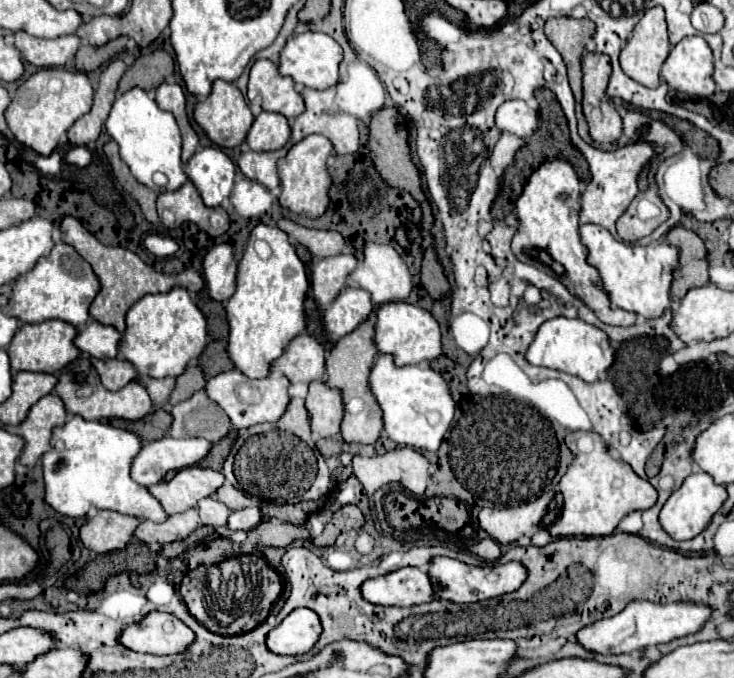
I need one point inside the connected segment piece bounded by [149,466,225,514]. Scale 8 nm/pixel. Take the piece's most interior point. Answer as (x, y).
(190, 485)

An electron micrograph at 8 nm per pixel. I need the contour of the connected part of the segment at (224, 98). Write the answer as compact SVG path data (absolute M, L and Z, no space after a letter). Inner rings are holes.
M215 80L213 82L213 90L211 94L199 102L195 106L195 112L193 112L193 118L195 122L205 130L205 134L219 146L223 148L235 148L235 146L241 146L247 138L247 132L253 124L253 114L243 98L243 94L239 92L239 88L233 84L233 82L225 82L225 80Z

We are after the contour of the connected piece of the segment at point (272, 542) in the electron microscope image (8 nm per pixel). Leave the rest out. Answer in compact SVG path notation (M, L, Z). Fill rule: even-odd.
M267 520L261 522L257 528L253 528L249 532L249 542L257 544L257 546L289 546L293 540L309 540L309 530L307 526L293 526L287 522L277 522L277 520Z

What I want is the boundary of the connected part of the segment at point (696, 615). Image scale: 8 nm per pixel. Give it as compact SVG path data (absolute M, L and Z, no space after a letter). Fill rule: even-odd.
M635 600L635 602L629 602L619 614L597 620L589 626L583 626L581 630L577 630L575 638L577 638L577 644L581 644L587 652L595 652L595 654L635 652L647 646L657 646L657 644L671 642L675 638L697 632L709 618L709 612L711 610L707 606L697 606L691 602L653 604L647 600Z

